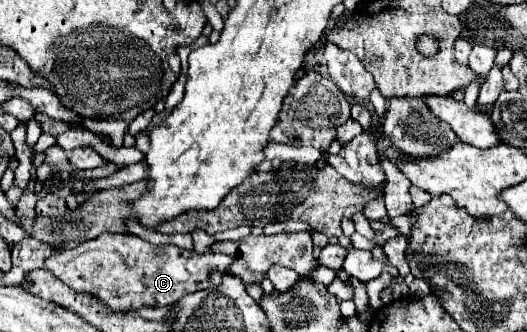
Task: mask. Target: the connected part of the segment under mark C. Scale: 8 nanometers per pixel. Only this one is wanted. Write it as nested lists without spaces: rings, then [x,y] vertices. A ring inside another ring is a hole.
[[[103,234],[95,240],[79,244],[73,250],[59,250],[45,260],[45,268],[51,270],[61,282],[75,288],[77,292],[89,292],[101,298],[101,302],[113,310],[137,310],[143,306],[153,306],[153,308],[173,306],[191,292],[219,286],[223,274],[227,274],[227,266],[231,266],[231,258],[221,252],[197,254],[193,250],[181,250],[177,246],[153,246],[129,234]]]

